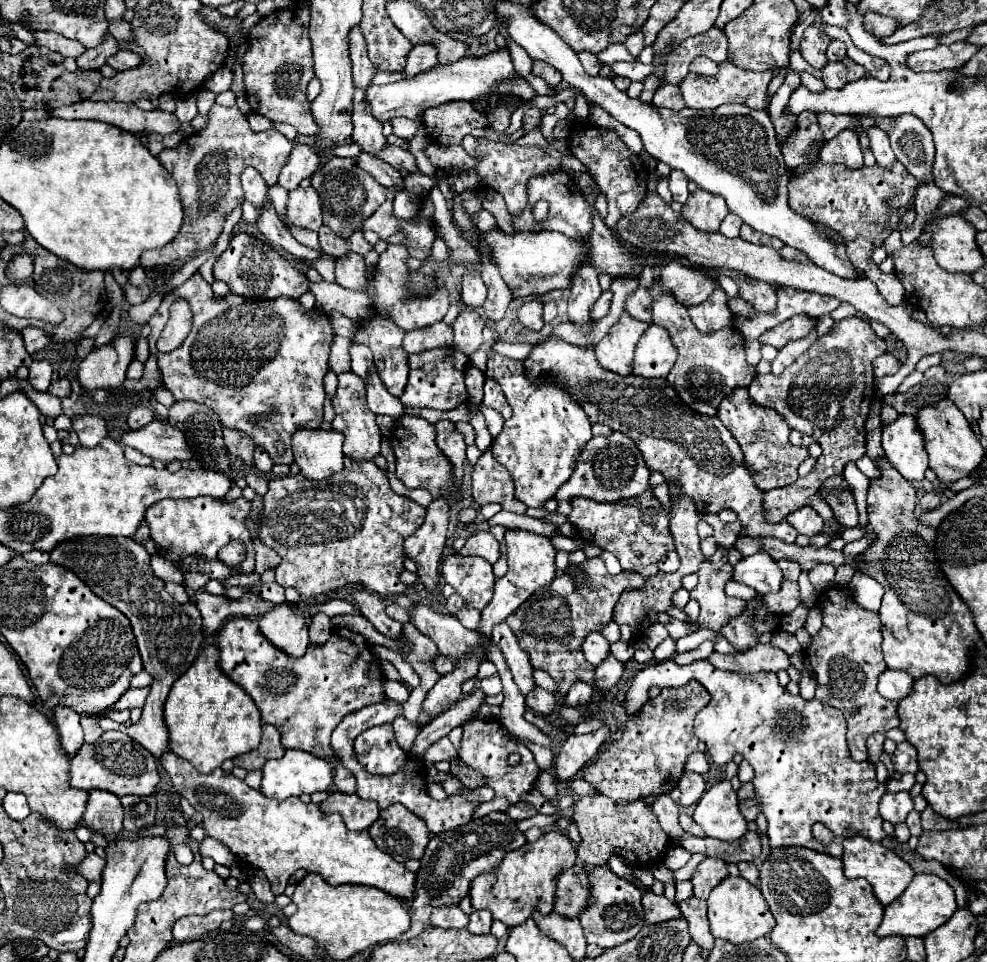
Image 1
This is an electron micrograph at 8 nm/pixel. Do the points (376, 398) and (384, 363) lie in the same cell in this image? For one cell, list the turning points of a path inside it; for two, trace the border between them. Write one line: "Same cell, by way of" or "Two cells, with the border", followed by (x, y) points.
Two cells, with the border (373, 367), (376, 369), (377, 375), (383, 382), (385, 389), (392, 396), (400, 398)

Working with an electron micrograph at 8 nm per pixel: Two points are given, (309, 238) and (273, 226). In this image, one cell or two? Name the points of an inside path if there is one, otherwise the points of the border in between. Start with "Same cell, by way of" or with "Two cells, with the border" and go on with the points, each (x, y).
Two cells, with the border (289, 225), (289, 229), (292, 235), (302, 245), (305, 245), (306, 247), (311, 247), (312, 249), (319, 249), (319, 251), (322, 250)

